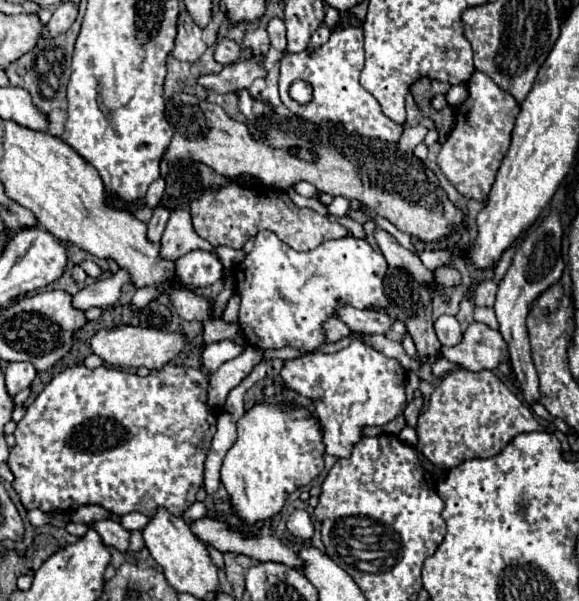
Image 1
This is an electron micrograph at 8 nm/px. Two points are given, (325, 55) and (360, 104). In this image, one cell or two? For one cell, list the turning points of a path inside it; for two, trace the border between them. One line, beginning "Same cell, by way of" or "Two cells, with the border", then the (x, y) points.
Same cell, by way of (336, 102)

